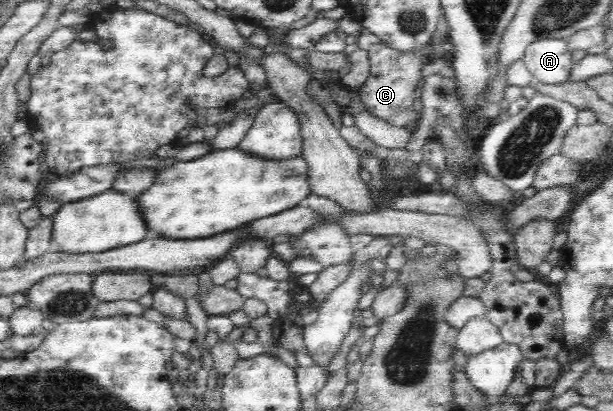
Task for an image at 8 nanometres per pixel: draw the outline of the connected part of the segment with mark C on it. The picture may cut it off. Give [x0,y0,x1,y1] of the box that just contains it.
[358,30,452,129]

